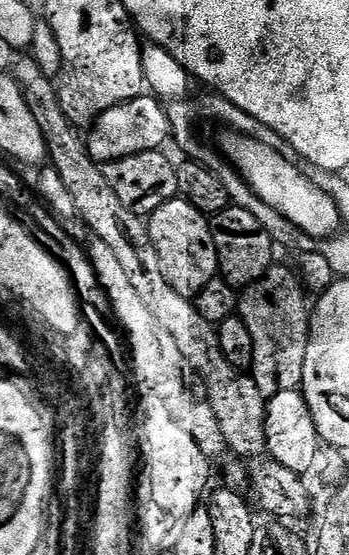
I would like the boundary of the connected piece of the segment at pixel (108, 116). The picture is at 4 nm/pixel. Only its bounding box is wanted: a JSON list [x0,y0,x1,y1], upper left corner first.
[85,94,172,162]

